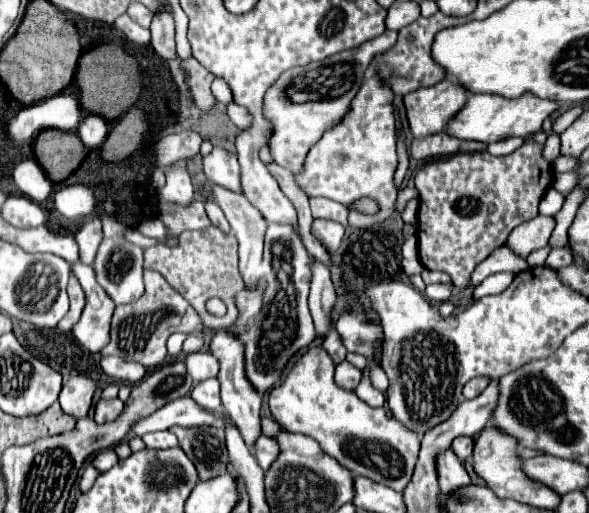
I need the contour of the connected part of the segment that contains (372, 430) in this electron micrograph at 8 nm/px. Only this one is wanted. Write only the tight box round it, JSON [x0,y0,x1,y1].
[270,345,420,491]

